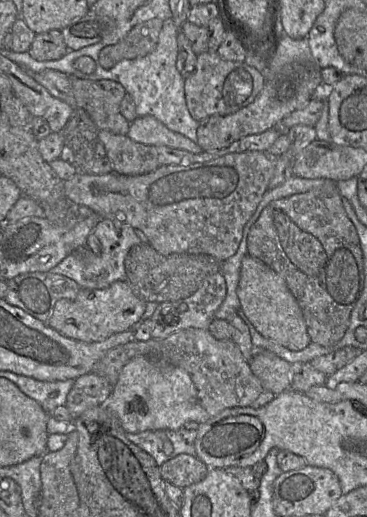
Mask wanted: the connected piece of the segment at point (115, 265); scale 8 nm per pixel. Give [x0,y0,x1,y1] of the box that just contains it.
[50,218,142,289]

